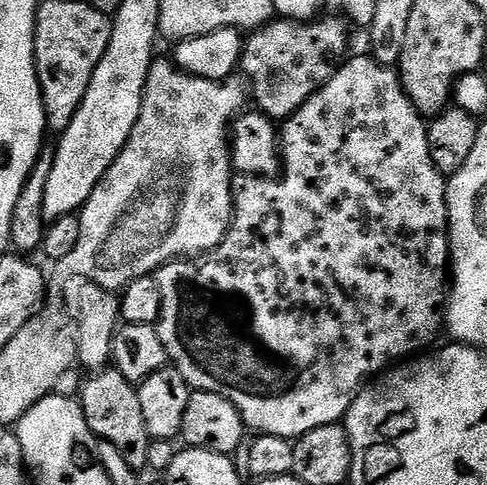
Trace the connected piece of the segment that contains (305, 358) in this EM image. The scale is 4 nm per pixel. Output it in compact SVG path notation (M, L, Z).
M354 55L352 58L346 59L345 63L337 69L333 77L331 77L331 79L329 79L329 81L323 85L296 114L284 121L283 127L279 132L279 151L283 157L283 175L280 178L247 176L241 174L234 179L233 222L229 225L229 233L225 236L225 240L222 244L208 253L207 259L204 261L206 264L201 268L202 261L200 259L182 258L165 264L162 268L158 268L155 273L157 281L159 282L159 290L163 294L163 306L161 307L161 313L159 314L155 327L165 347L168 359L171 361L172 367L177 368L179 374L183 374L183 378L189 383L190 389L198 392L219 394L223 398L227 398L227 402L231 402L239 410L239 414L243 418L246 429L252 430L254 433L262 436L278 436L279 438L287 438L288 440L296 441L298 436L307 434L319 426L342 423L342 421L348 417L349 408L353 405L354 398L361 393L362 388L366 387L374 378L380 377L386 370L394 367L398 362L404 361L406 358L416 357L418 354L424 353L430 346L436 345L438 343L438 341L436 342L437 335L443 332L443 325L447 320L446 308L449 303L449 294L451 291L449 207L447 206L447 194L445 193L447 180L446 177L442 176L439 169L437 169L435 162L431 162L429 129L427 127L426 117L418 112L417 107L413 104L408 93L405 92L405 87L401 84L401 77L398 69L387 64L380 64L379 61L373 59L372 55L364 55L365 56L357 57Z

